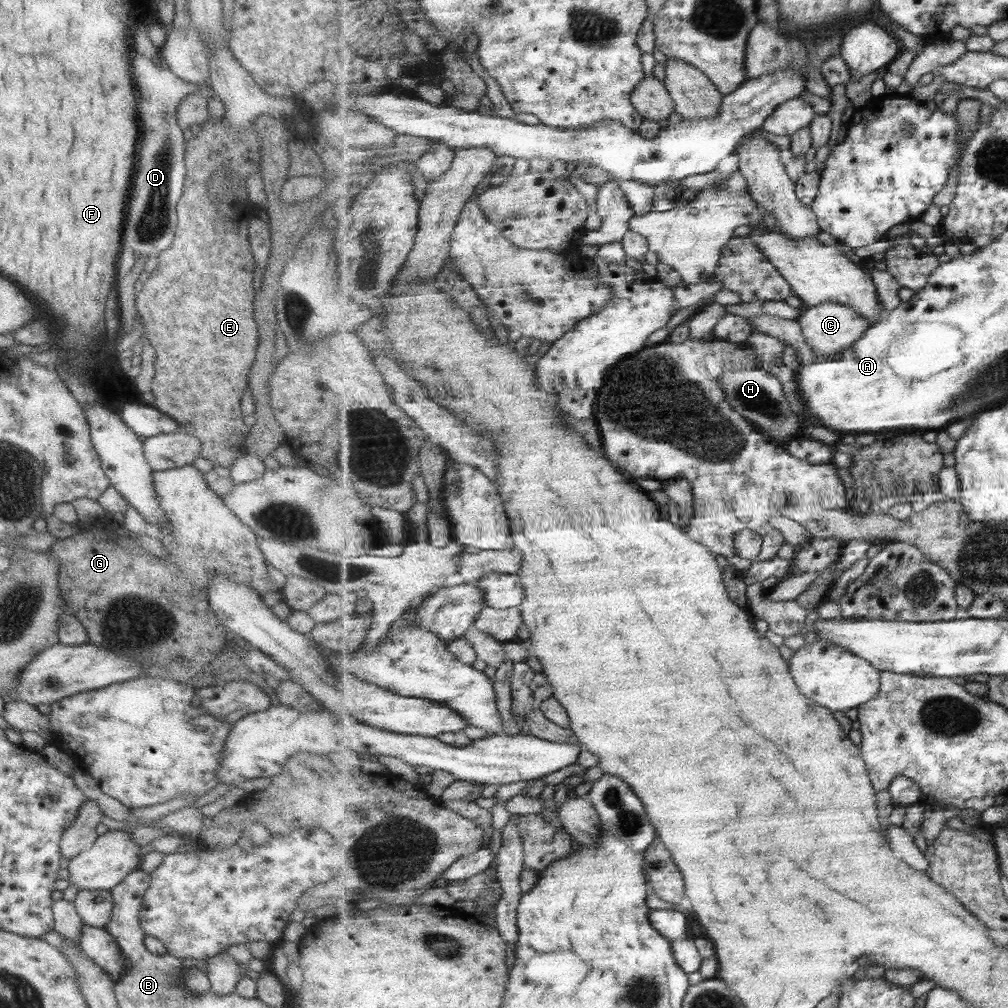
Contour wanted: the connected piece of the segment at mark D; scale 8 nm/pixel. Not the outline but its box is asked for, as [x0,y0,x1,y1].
[121,50,214,256]

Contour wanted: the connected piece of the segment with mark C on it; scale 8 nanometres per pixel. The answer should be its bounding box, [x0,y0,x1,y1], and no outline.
[797,302,871,360]

